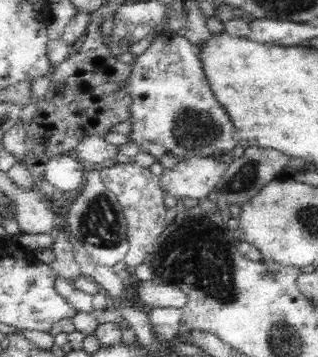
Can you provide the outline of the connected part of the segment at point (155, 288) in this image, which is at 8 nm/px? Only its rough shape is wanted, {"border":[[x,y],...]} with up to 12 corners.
{"border":[[141,281],[140,303],[182,310],[184,291],[170,284]]}

